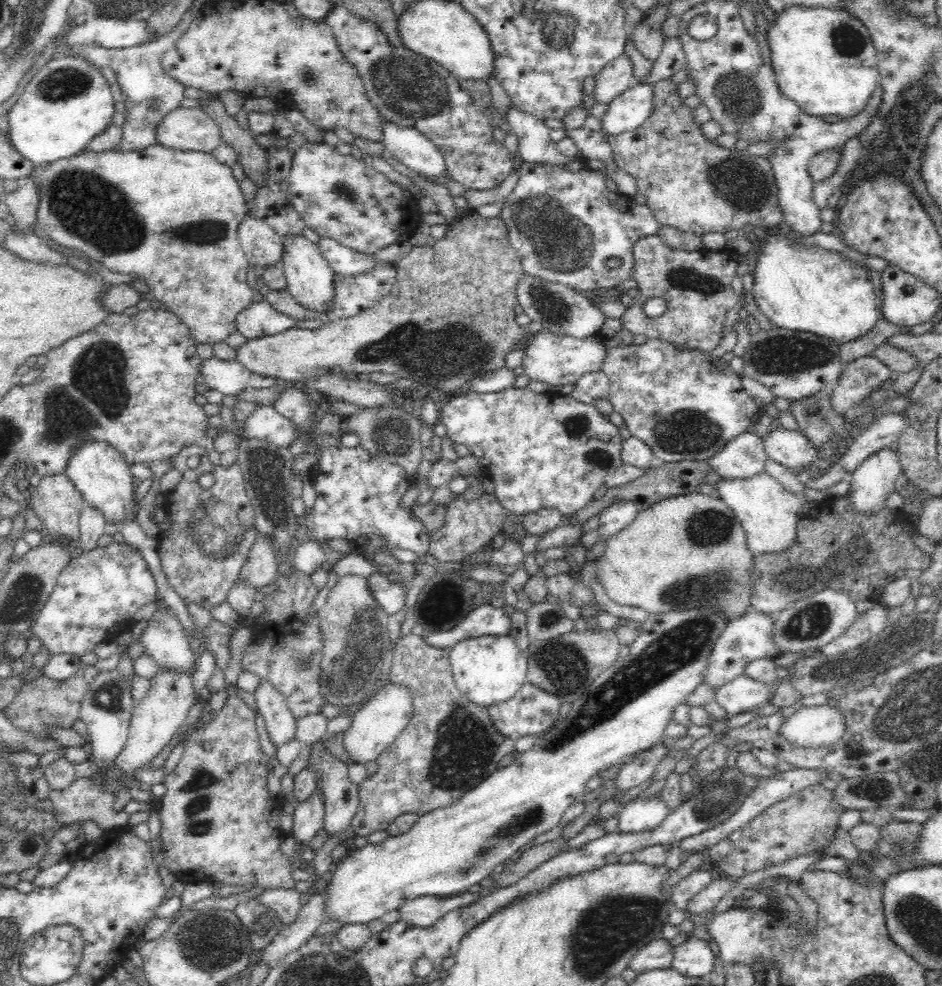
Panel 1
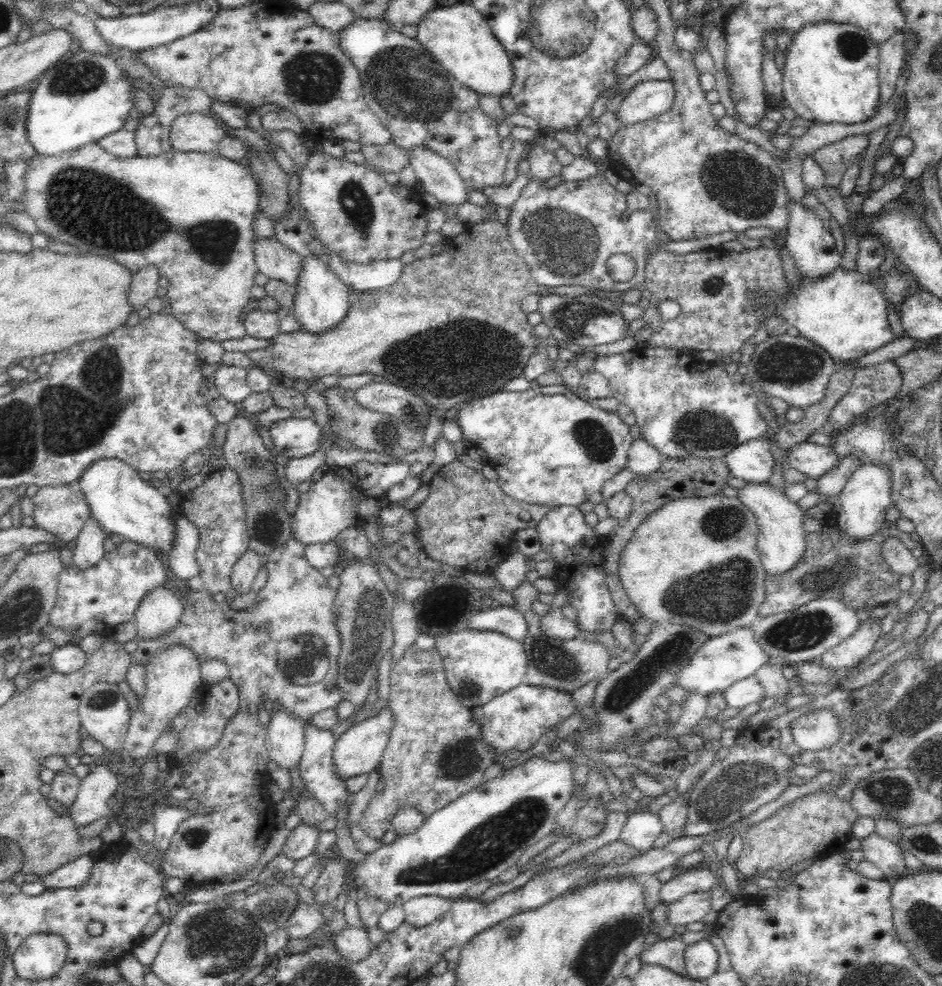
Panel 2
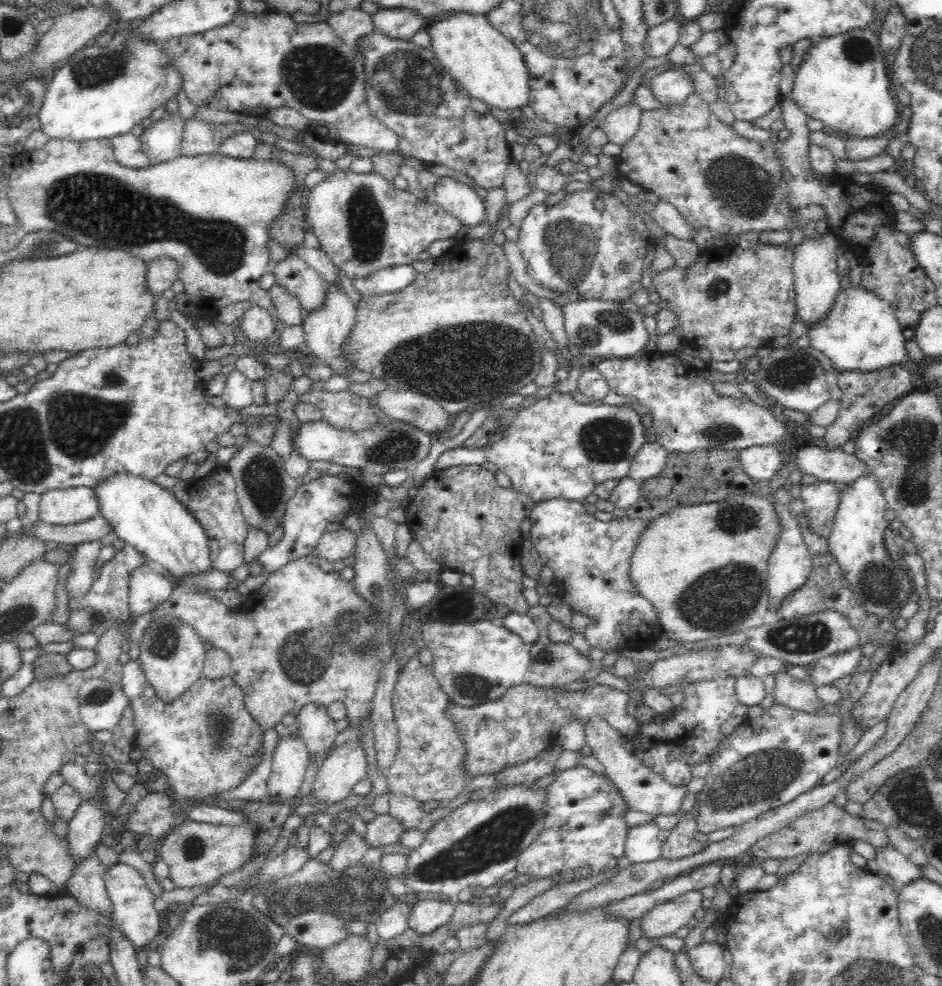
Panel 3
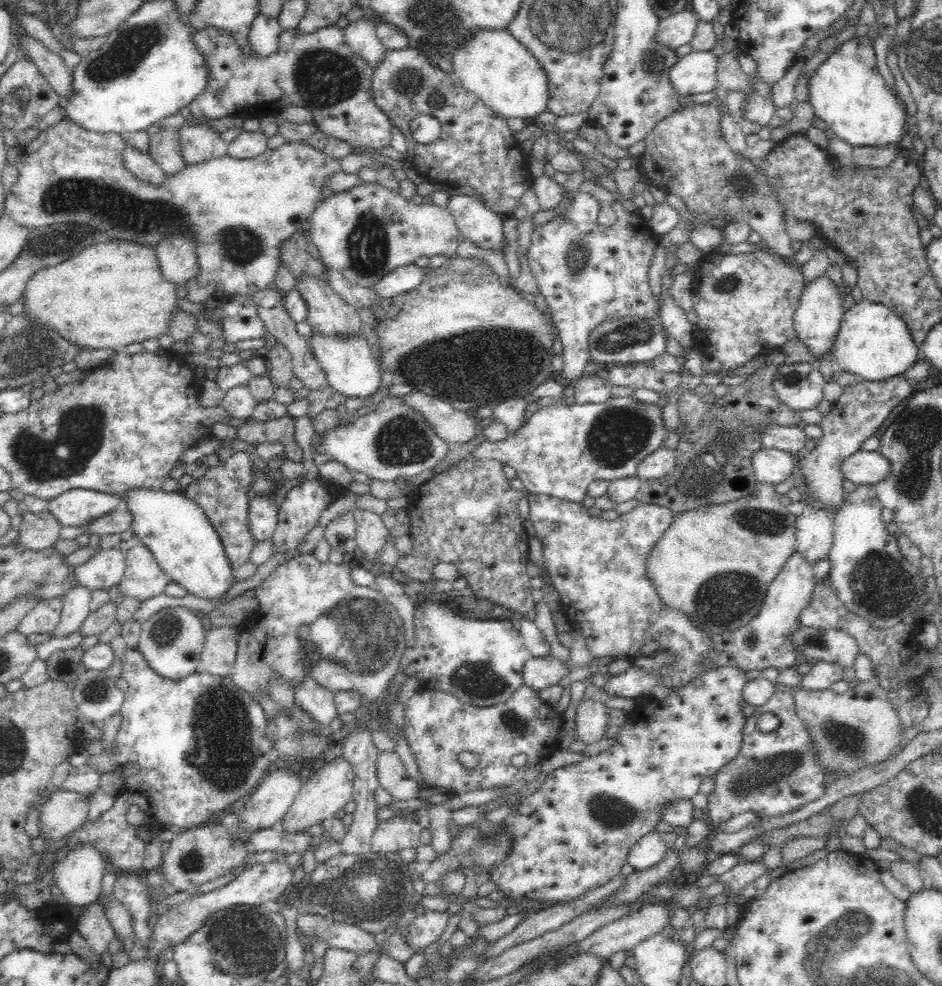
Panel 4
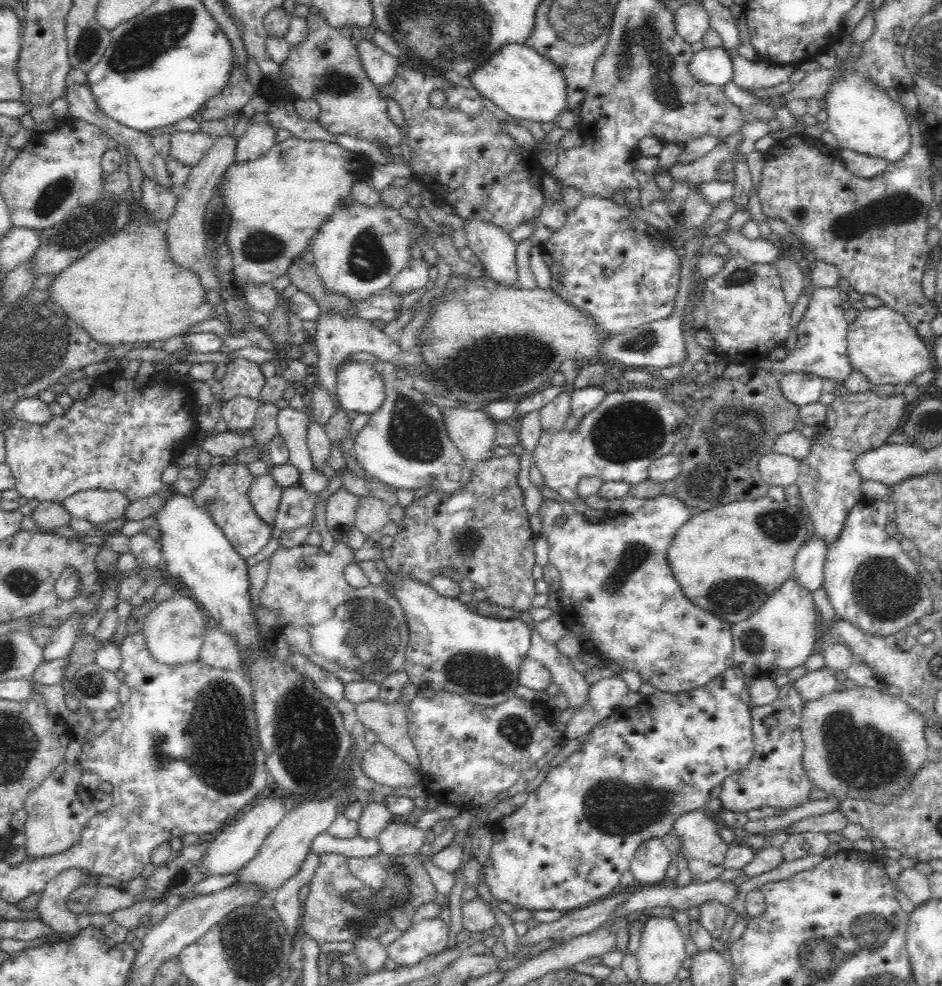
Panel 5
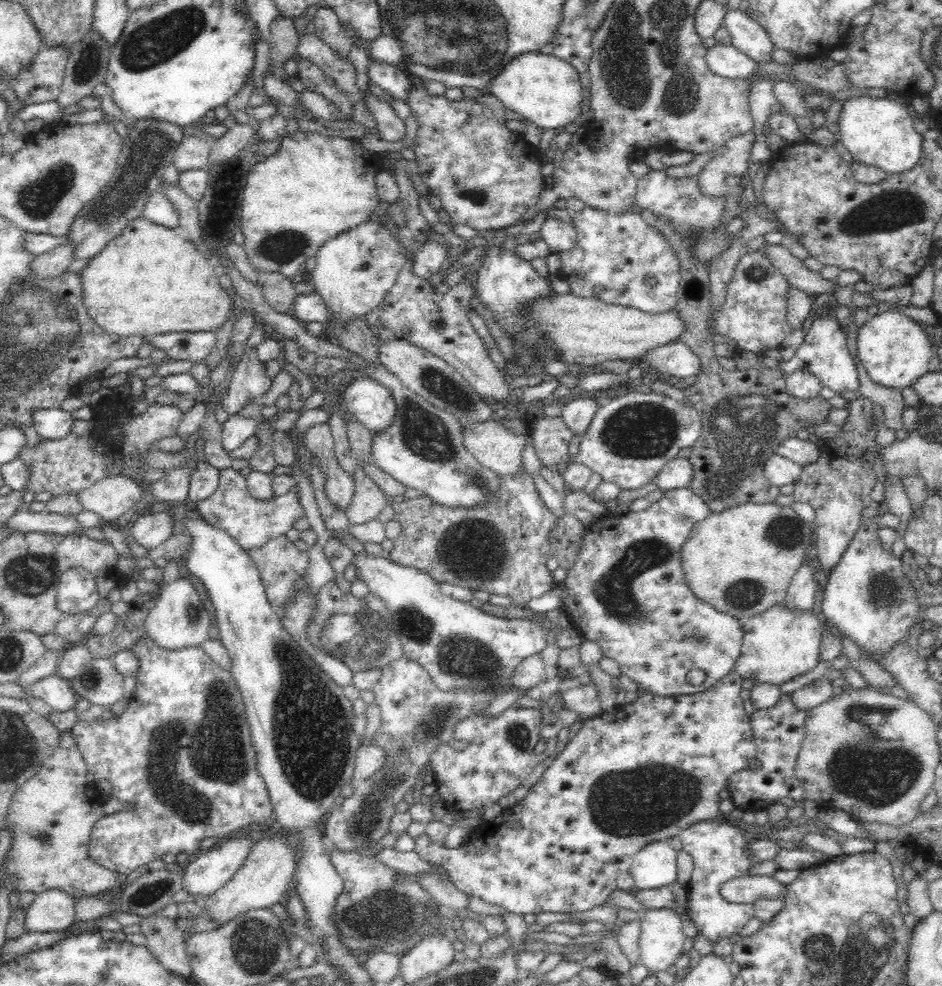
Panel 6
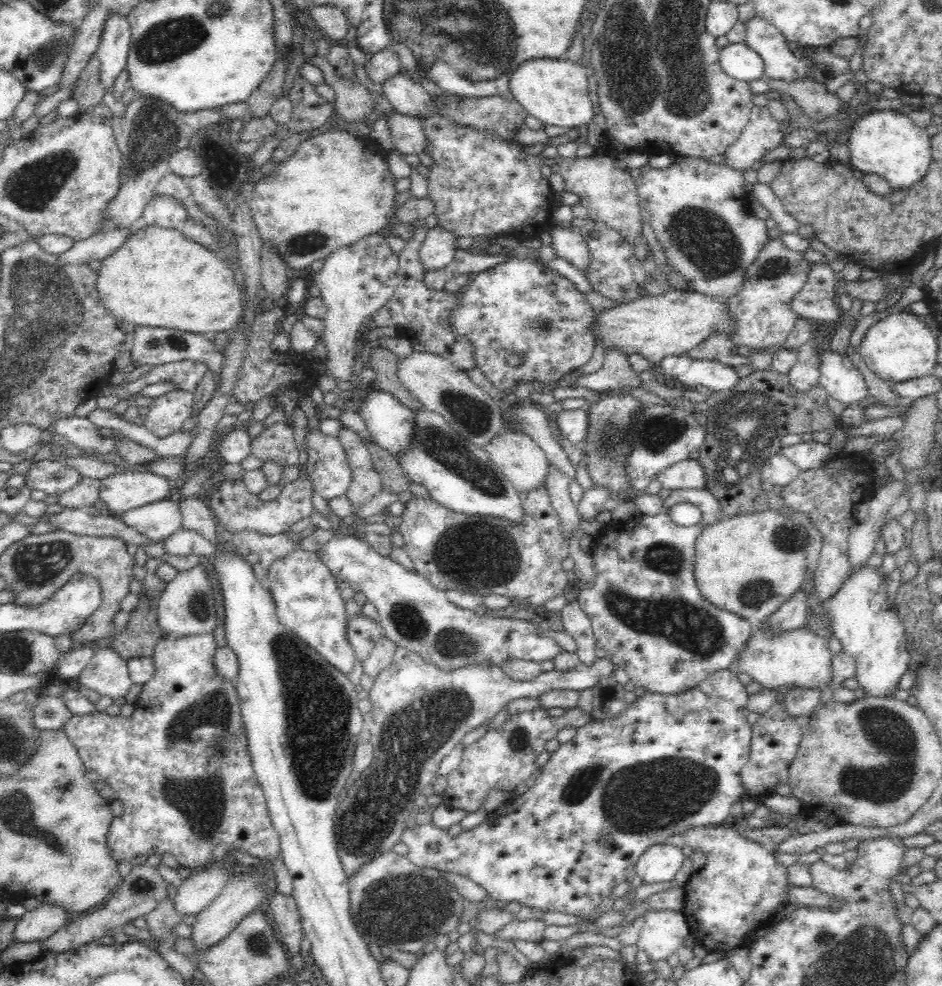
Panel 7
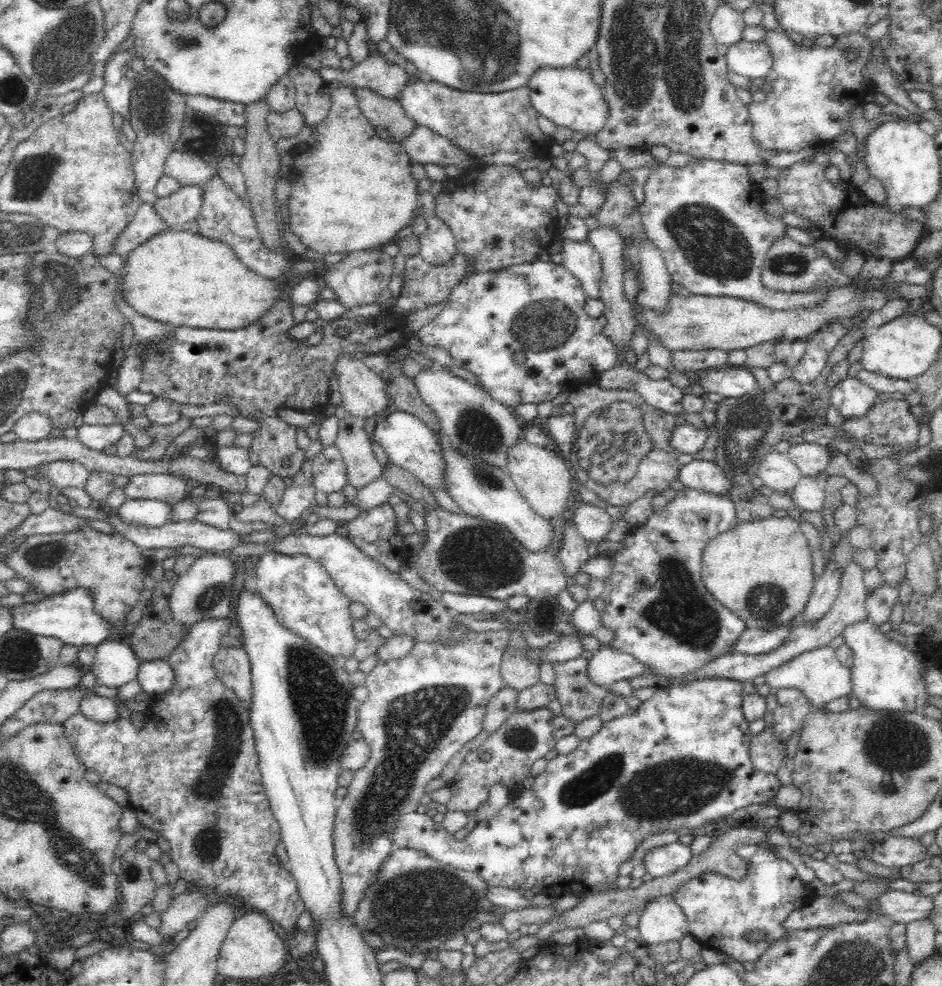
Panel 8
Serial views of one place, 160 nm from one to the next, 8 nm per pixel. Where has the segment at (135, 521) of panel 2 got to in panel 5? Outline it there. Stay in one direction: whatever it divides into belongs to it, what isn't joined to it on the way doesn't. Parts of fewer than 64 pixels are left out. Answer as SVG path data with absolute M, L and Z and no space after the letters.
M172 494L152 517L160 533L158 542L163 557L163 573L188 587L188 595L208 610L226 634L233 636L243 659L246 656L244 648L254 646L258 640L258 625L250 609L249 568L245 560L236 553L212 517L196 506L190 496Z

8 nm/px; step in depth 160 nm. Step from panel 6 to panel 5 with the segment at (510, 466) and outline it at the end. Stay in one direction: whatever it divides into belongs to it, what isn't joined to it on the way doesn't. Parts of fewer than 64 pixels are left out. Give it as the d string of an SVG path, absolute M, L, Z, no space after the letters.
M460 407L460 408L441 408L444 420L444 427L448 431L450 441L456 445L456 449L462 454L467 463L489 460L494 446L494 437L496 436L496 427L492 419L484 412L483 407Z

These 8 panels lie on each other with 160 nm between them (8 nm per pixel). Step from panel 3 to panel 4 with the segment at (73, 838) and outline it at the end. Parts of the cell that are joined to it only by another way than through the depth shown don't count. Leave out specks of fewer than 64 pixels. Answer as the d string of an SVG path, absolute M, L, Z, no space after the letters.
M82 842L68 849L66 856L62 856L54 869L54 883L62 891L66 904L81 907L90 902L96 902L101 892L101 882L105 873L104 862L100 851L89 842Z

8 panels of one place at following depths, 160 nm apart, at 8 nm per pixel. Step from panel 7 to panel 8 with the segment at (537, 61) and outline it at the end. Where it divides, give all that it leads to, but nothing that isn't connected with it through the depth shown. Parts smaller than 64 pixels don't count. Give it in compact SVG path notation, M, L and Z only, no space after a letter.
M545 67L536 70L528 78L526 87L528 87L530 103L539 115L545 116L556 126L594 134L604 128L606 118L608 118L608 105L604 101L603 91L600 91L594 81L595 78L588 70L580 70L577 67Z

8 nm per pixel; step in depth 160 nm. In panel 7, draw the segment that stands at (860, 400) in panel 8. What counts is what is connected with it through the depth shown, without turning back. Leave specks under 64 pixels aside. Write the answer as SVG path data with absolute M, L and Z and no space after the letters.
M822 351L818 354L818 370L818 384L843 405L853 406L869 396L862 373L846 353Z

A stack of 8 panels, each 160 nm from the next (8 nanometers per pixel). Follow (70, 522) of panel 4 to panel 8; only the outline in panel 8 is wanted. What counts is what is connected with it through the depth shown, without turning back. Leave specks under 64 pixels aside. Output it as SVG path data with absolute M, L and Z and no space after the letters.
M139 474L128 477L127 483L120 486L126 500L158 499L171 505L184 499L191 483L184 477L169 474Z

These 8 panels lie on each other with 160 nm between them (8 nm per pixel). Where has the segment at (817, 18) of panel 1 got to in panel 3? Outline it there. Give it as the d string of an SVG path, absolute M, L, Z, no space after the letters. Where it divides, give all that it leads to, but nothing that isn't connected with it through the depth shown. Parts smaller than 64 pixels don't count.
M855 28L842 34L813 39L805 52L803 62L795 71L790 96L804 114L820 120L834 130L860 138L880 137L884 130L895 125L900 113L900 107L892 91L893 84L886 74L886 65L880 54L878 33L869 28Z

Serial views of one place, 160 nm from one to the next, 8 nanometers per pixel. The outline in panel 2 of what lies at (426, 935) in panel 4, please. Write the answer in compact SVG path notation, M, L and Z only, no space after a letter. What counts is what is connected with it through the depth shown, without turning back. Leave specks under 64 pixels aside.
M420 896L403 904L405 921L415 927L422 927L442 916L454 900L436 896Z

